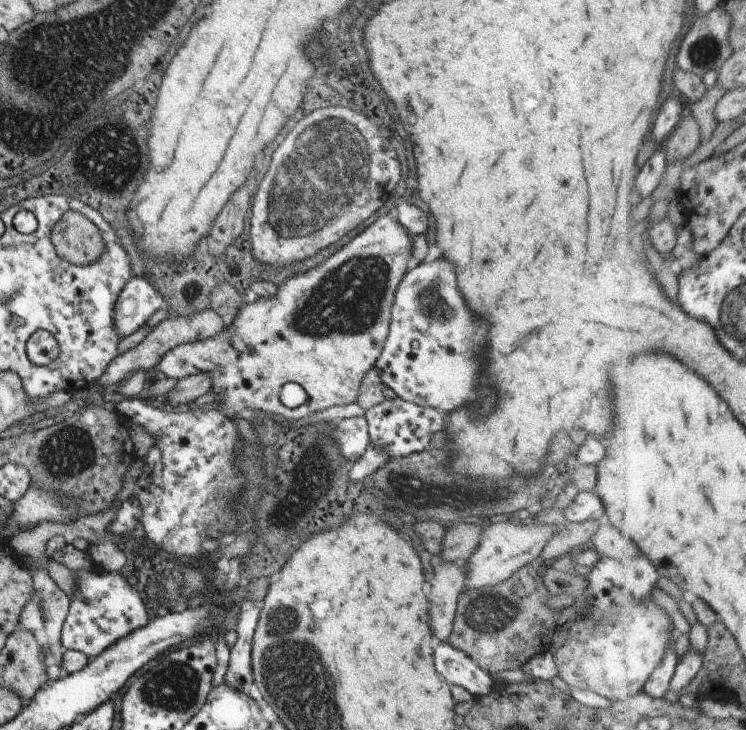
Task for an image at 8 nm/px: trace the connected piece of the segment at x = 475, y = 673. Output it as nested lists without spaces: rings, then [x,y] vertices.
[[[448,639],[434,650],[434,664],[442,678],[451,685],[465,688],[474,698],[485,697],[496,684],[490,674],[484,672],[465,652],[453,647]]]

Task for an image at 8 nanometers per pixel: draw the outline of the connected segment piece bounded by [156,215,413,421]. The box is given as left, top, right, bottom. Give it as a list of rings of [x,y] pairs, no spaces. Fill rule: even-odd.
[[[388,215],[379,217],[375,222],[372,222],[370,226],[360,232],[350,243],[346,244],[343,248],[340,248],[333,256],[328,258],[322,263],[322,266],[318,266],[316,270],[310,270],[308,274],[302,274],[302,276],[296,276],[296,278],[288,278],[288,282],[284,282],[277,288],[277,294],[272,300],[266,300],[260,298],[252,304],[245,304],[242,310],[230,320],[227,320],[227,324],[221,330],[219,335],[212,338],[196,341],[191,343],[182,343],[171,351],[168,351],[157,364],[156,368],[161,370],[166,377],[175,379],[185,379],[191,377],[197,373],[207,373],[211,378],[211,390],[214,395],[217,395],[219,399],[216,402],[209,405],[203,405],[202,409],[218,409],[219,412],[226,411],[230,414],[238,414],[240,410],[248,408],[253,411],[263,411],[265,413],[280,414],[288,421],[298,420],[313,415],[315,412],[321,410],[328,410],[332,406],[350,404],[351,402],[357,402],[358,390],[360,390],[360,384],[366,376],[366,372],[375,366],[375,362],[383,351],[383,346],[386,337],[389,333],[389,324],[391,321],[391,308],[395,299],[395,292],[402,277],[407,273],[407,270],[411,267],[412,260],[412,240],[410,240],[410,234],[408,230],[398,222],[398,219],[391,218]],[[287,382],[295,382],[300,384],[306,391],[307,399],[306,404],[302,404],[300,408],[286,408],[282,402],[280,402],[280,391]]]

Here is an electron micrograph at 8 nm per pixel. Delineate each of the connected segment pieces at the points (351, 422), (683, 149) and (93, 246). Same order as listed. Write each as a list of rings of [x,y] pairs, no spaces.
[[[354,417],[337,420],[336,424],[331,439],[338,443],[341,453],[354,463],[371,444],[367,420],[364,417]]]
[[[691,113],[684,114],[681,123],[664,146],[669,162],[688,158],[694,150],[698,150],[700,142],[702,143],[702,130],[700,130],[698,120]]]
[[[66,212],[53,226],[51,241],[60,258],[75,265],[96,262],[104,252],[104,242],[96,226],[80,212]]]

